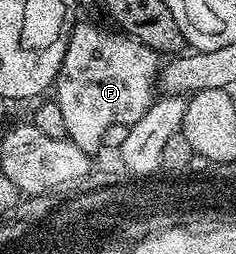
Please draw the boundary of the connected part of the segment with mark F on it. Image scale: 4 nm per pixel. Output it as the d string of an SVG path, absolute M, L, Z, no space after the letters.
M77 22L70 33L66 57L62 57L60 72L56 75L54 84L54 102L62 109L62 117L68 130L67 138L89 153L101 150L104 134L106 129L110 129L110 125L136 123L142 117L142 113L150 109L152 100L158 95L162 57L131 35L125 35L116 29L111 30L107 31L96 23Z

